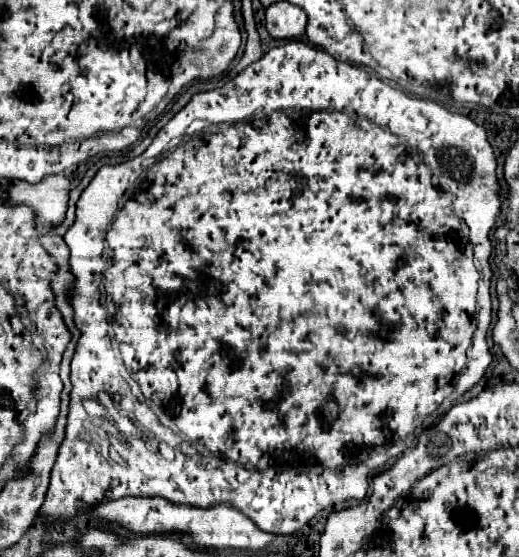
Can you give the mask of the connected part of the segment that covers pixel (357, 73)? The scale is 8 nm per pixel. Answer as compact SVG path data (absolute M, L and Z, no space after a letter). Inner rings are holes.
M287 40L283 46L275 46L271 48L269 52L263 54L261 60L249 64L243 72L239 72L233 80L229 80L225 86L217 88L217 90L211 90L211 92L199 92L191 98L191 102L181 110L177 112L161 130L159 134L155 136L155 140L151 142L151 146L143 152L143 156L139 156L139 168L143 168L143 160L145 158L155 158L157 154L163 152L163 156L157 156L155 160L151 162L145 162L145 168L141 172L141 176L135 180L135 158L129 160L129 162L123 162L123 164L117 164L117 166L101 166L99 172L95 174L95 178L91 180L91 184L83 190L81 198L77 200L77 218L73 222L73 226L65 232L65 242L71 250L71 272L75 274L77 278L77 284L75 284L75 292L73 292L73 298L71 298L71 304L75 308L75 324L79 326L81 330L81 338L77 342L77 350L73 354L73 362L71 362L71 384L73 384L73 390L71 390L71 410L69 410L69 420L67 420L67 436L59 448L59 456L57 456L57 462L53 466L53 472L51 472L51 484L49 484L49 490L47 490L47 496L45 496L45 502L39 510L39 516L45 520L45 522L55 522L55 520L71 520L75 518L81 510L79 508L91 508L99 502L109 502L109 500L119 500L119 498L125 498L125 496L143 496L143 498L153 498L153 496L159 496L159 498L165 498L173 504L189 504L189 506L197 506L197 508L211 508L215 504L231 504L233 508L237 508L239 512L243 512L245 516L249 516L261 530L265 532L271 532L271 534L293 534L297 532L299 528L303 528L303 524L307 524L317 512L325 510L327 506L333 506L333 504L339 504L339 502L345 502L349 498L355 498L355 500L363 500L367 496L367 490L369 490L369 476L373 472L377 472L381 466L385 466L391 458L395 458L395 454L391 454L391 448L399 442L403 442L409 434L415 432L417 426L422 426L423 429L427 429L434 424L436 424L441 415L442 411L448 411L452 408L457 399L461 397L463 392L467 392L471 386L475 386L487 366L491 364L491 352L489 352L489 344L487 344L487 335L489 328L491 326L491 294L490 284L491 276L491 266L489 266L489 258L491 258L491 230L495 228L495 222L497 222L497 216L501 214L501 186L499 186L499 180L497 180L497 160L495 160L495 154L493 154L493 148L487 140L487 132L483 126L475 124L471 118L463 116L463 114L457 114L457 112L451 112L447 110L442 104L435 102L433 100L423 100L423 98L412 97L401 90L395 90L391 88L389 83L398 89L402 89L406 92L411 92L411 84L403 84L401 80L397 80L393 76L391 70L383 68L377 60L376 67L363 66L355 64L355 62L341 62L341 60L335 60L331 54L319 50L319 48L313 48L301 40ZM271 112L291 112L291 116L271 116ZM212 124L229 124L227 128L219 128L217 132L201 132L189 140L183 139L186 137L185 134L192 134L196 131L203 130L206 125L210 126ZM101 276L103 276L103 306L107 308L107 312L103 312L103 306L101 306L101 292L99 292L99 284L101 284ZM195 360L195 366L187 366L181 370L181 376L177 378L177 364L193 364ZM119 380L119 393L124 391L122 399L120 401L121 409L120 415L124 417L129 417L133 420L137 427L144 432L156 433L154 428L162 428L162 436L155 436L157 439L163 442L163 410L165 414L175 422L175 426L179 428L179 432L183 434L183 442L185 440L191 440L193 444L177 444L175 446L175 458L173 460L167 460L163 458L161 454L153 454L149 452L147 448L139 450L139 448L125 448L125 456L119 454L115 448L111 448L111 442L107 436L103 434L91 434L87 432L85 428L85 422L87 422L87 412L83 408L83 400L91 398L95 392L103 390L103 384L105 382L117 382ZM247 466L271 466L271 468L265 468L265 470L249 470Z

